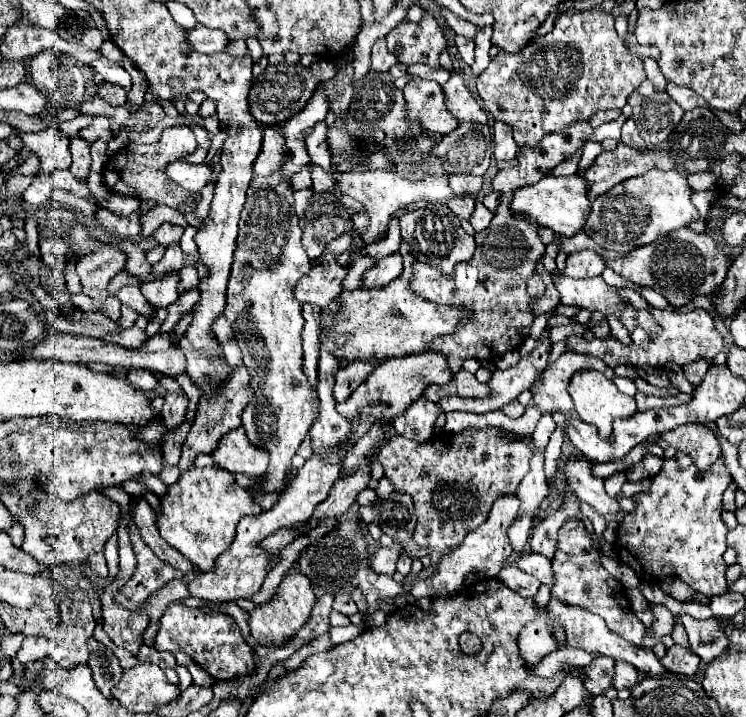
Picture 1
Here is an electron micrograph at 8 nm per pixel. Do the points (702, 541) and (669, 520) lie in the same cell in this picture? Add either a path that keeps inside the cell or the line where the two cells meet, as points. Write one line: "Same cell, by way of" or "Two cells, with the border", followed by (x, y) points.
Same cell, by way of (701, 530)

